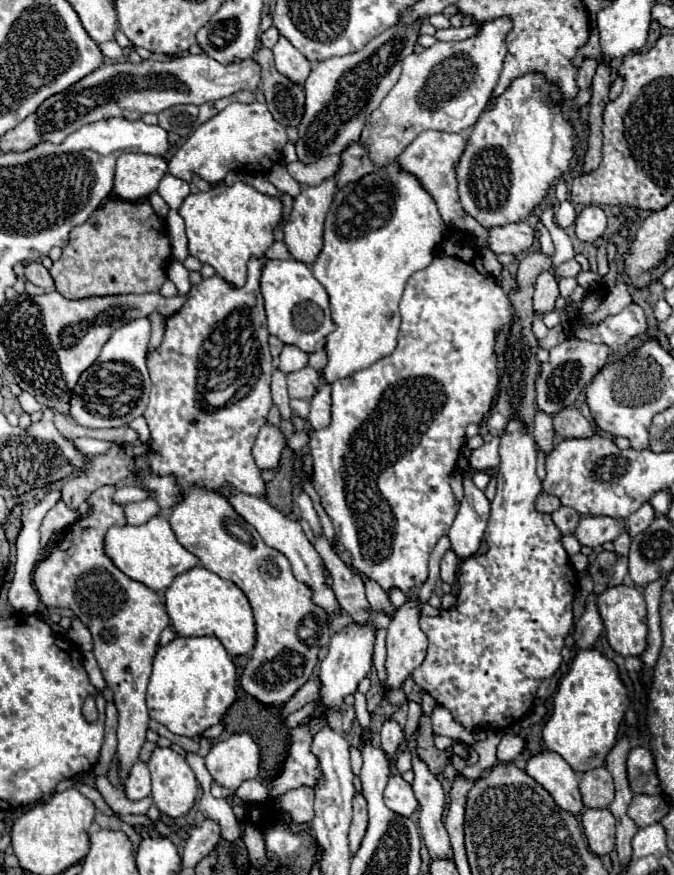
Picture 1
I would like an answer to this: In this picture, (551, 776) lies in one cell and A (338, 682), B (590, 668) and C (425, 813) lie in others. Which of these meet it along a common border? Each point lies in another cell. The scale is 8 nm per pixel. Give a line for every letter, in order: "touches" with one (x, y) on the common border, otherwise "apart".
A: apart
B: touches (564, 760)
C: apart

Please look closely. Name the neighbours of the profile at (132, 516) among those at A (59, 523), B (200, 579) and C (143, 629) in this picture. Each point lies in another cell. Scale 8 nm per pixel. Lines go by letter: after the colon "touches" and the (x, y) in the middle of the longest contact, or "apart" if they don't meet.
A: apart
B: apart
C: touches (124, 515)

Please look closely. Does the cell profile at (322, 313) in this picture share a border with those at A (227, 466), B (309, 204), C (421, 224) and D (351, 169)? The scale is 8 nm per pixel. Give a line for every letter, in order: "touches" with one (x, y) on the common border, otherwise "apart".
A: touches (263, 300)
B: touches (300, 261)
C: touches (329, 304)
D: apart

